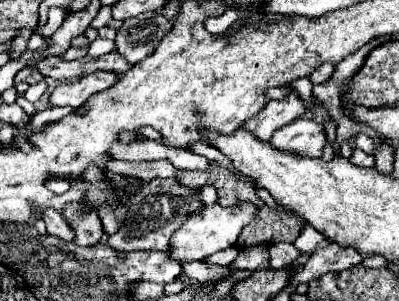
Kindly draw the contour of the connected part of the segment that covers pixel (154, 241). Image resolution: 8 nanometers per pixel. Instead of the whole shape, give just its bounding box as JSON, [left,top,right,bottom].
[106,179,204,251]

